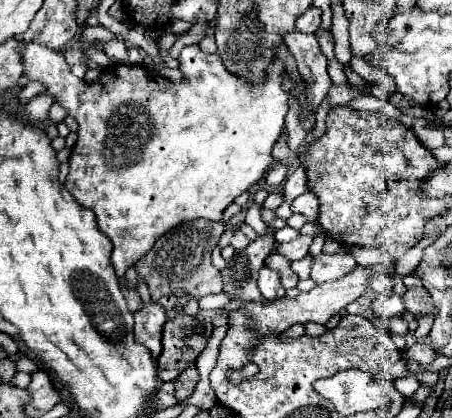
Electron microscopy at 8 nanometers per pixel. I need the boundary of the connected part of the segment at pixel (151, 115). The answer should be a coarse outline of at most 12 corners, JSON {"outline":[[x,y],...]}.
{"outline":[[23,44],[77,120],[65,188],[117,278],[273,164],[283,60],[263,86],[197,44],[187,82],[107,82]]}

